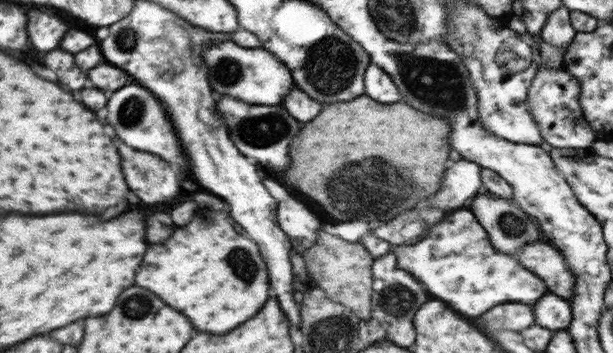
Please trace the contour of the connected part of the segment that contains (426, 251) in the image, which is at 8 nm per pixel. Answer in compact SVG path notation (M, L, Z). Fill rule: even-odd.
M468 208L446 212L441 220L421 234L425 234L425 238L419 236L421 240L399 245L395 250L397 268L413 277L417 276L417 280L425 284L435 298L449 304L449 308L455 312L479 316L501 302L519 302L531 306L539 296L545 294L544 281L533 276L513 256L498 252L485 228Z

